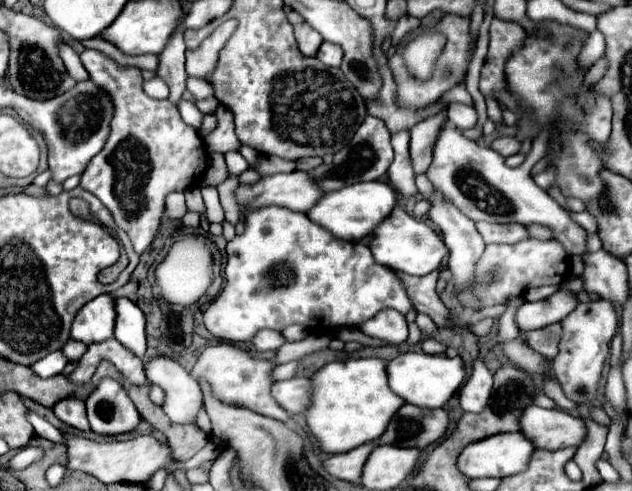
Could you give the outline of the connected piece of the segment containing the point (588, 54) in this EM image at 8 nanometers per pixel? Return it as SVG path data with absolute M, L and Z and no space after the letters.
M593 31L589 35L589 39L585 41L583 49L581 49L581 55L579 55L579 65L585 69L589 65L593 65L597 59L603 57L603 51L605 51L605 39L603 35L599 35L599 31Z

